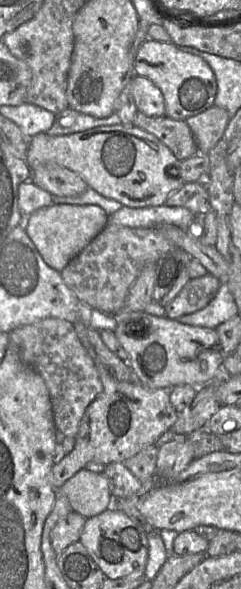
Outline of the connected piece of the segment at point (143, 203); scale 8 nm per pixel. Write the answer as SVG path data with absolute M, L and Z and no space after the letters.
M121 124L98 126L69 135L51 136L47 133L34 135L28 146L26 163L30 169L40 164L57 164L80 175L88 187L100 195L118 201L125 207L143 208L163 205L166 199L186 183L175 167L181 162L156 136L138 127Z

